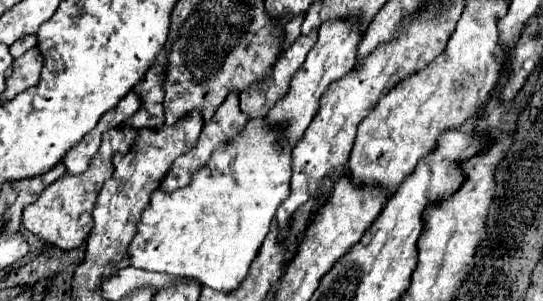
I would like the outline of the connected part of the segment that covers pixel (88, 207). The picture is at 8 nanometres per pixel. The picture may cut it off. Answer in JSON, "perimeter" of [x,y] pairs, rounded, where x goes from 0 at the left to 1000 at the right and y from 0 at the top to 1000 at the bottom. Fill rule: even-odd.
{"perimeter":[[[219,419],[219,425],[193,439],[179,512],[164,538],[164,558],[142,585],[127,585],[127,571],[120,571],[109,598],[90,611],[76,638],[76,651],[42,698],[42,751],[53,771],[61,771],[64,784],[72,784],[76,797],[101,811],[112,831],[134,831],[134,824],[149,817],[171,757],[168,704],[175,691],[186,618],[208,578],[208,538],[204,532],[215,505],[230,512],[241,492],[249,452],[252,452],[252,432],[230,425],[230,419]]]}

